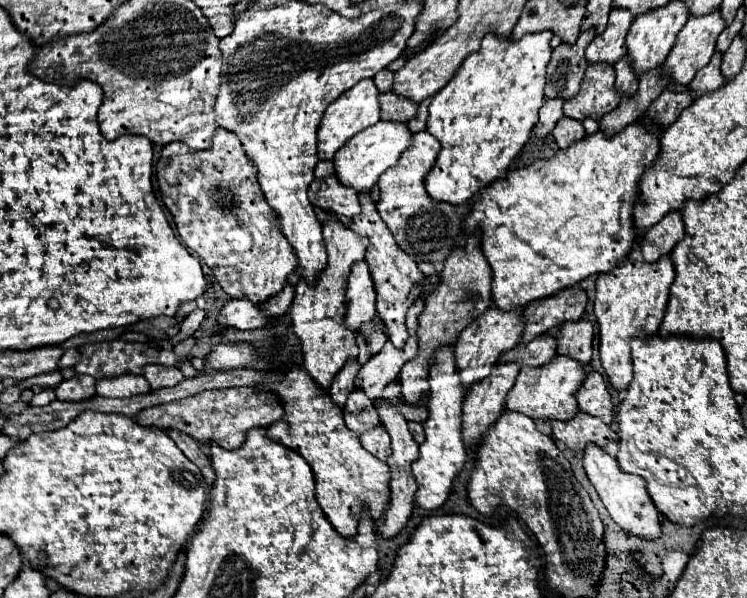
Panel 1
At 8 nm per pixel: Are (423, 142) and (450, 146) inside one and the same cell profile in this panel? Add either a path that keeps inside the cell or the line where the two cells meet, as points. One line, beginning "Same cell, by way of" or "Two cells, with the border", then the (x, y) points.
Two cells, with the border (426, 130), (439, 141), (440, 151), (437, 155), (435, 166), (425, 177), (425, 189), (431, 199), (455, 206)

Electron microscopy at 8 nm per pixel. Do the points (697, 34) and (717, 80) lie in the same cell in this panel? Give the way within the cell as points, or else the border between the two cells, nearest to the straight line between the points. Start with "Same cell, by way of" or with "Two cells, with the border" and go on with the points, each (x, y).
Two cells, with the border (686, 90), (689, 83), (693, 81), (697, 71), (700, 71), (703, 67), (706, 67), (706, 64), (710, 63), (716, 50)

